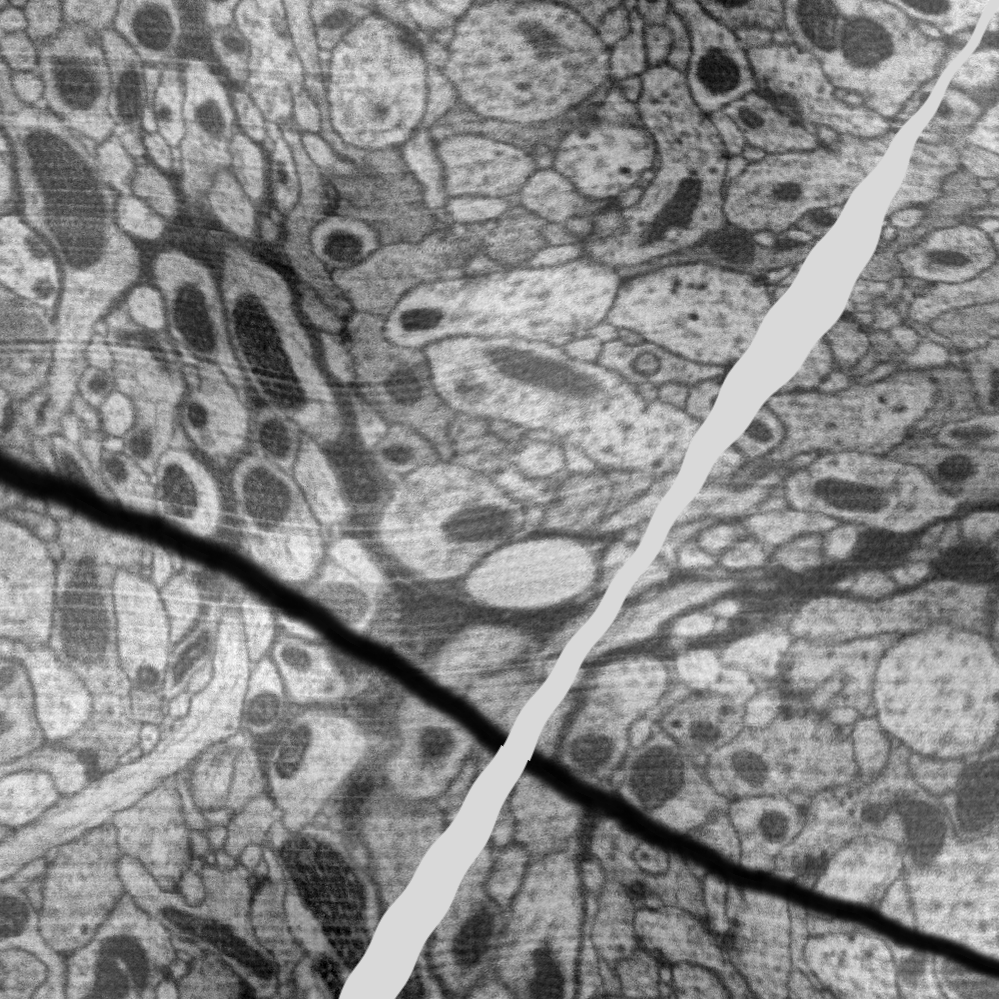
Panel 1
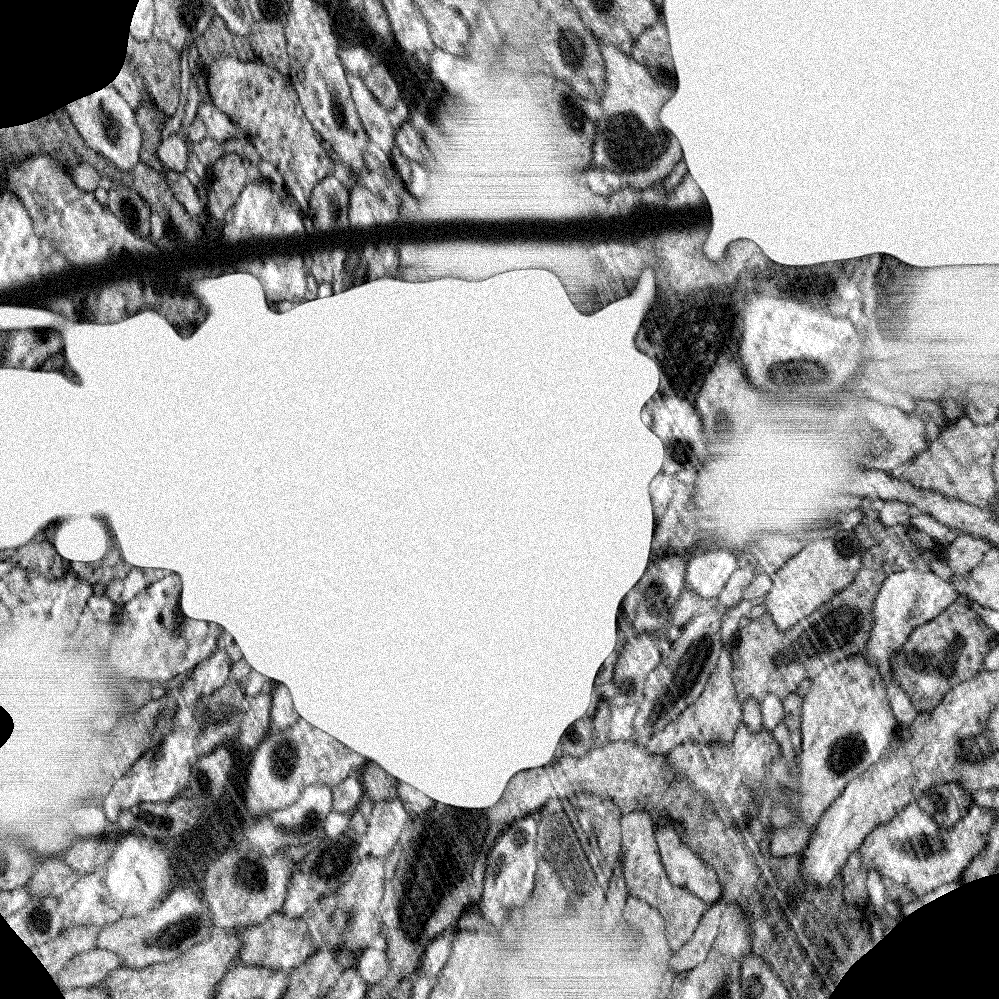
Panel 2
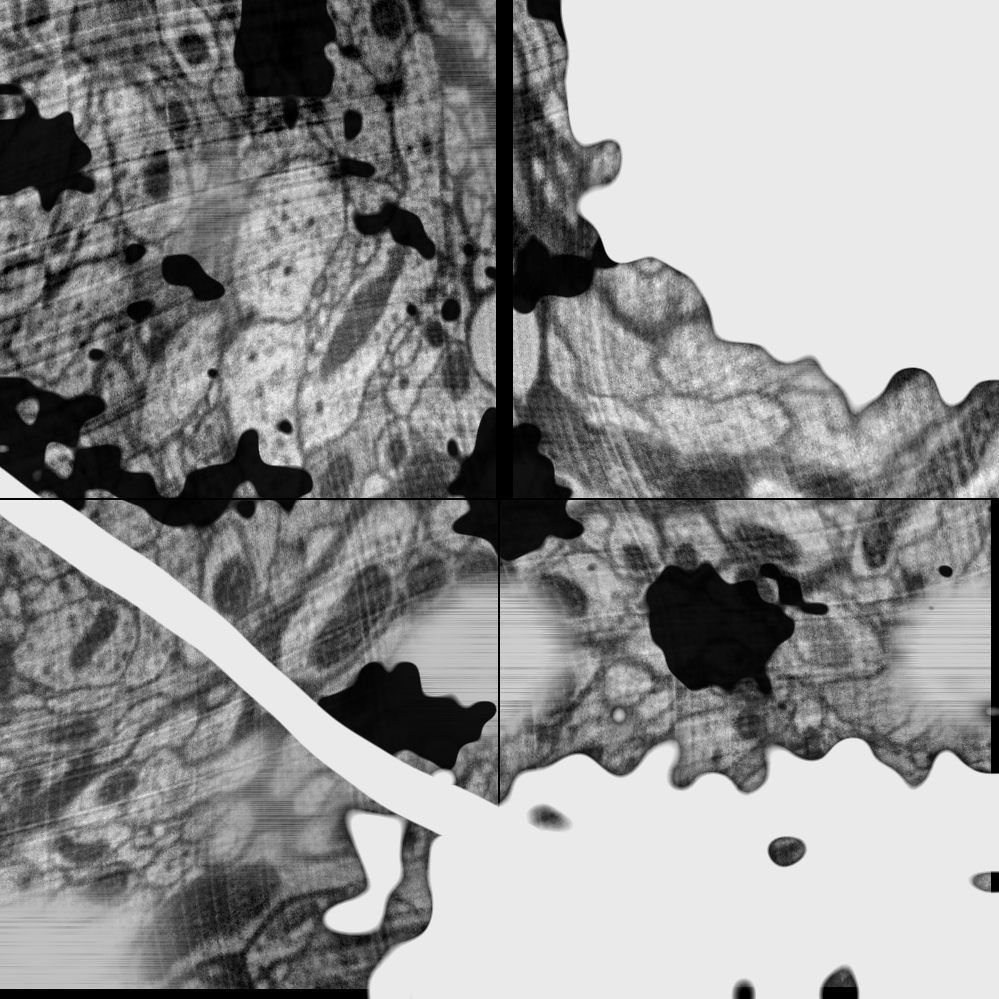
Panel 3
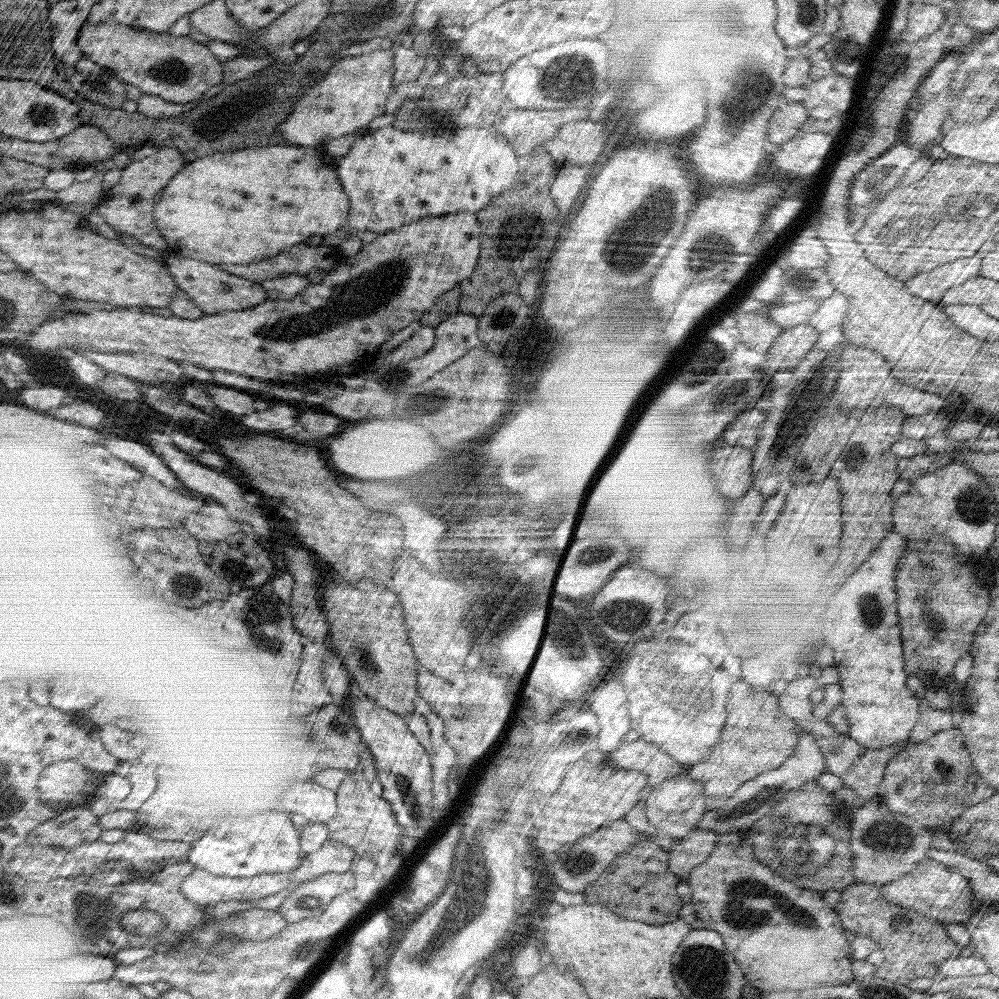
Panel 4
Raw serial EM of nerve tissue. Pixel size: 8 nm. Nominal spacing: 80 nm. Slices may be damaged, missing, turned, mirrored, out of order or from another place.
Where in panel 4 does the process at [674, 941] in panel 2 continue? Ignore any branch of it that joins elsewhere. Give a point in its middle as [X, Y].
[997, 300]

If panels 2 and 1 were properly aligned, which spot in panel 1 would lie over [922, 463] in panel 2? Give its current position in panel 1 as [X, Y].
[173, 794]

